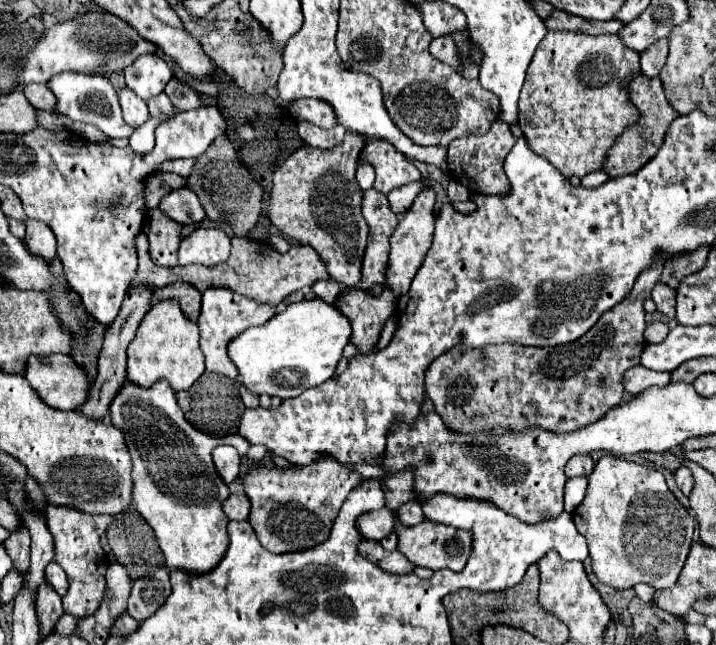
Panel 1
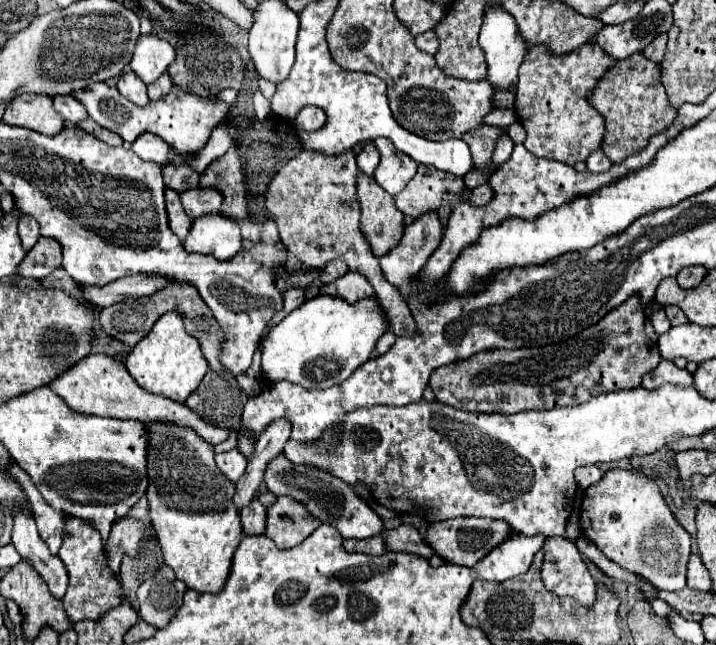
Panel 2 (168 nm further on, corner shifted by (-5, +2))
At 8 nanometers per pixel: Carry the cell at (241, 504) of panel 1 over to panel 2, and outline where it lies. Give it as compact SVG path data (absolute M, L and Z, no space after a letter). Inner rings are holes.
M254 500L250 506L240 510L242 518L242 530L248 536L260 536L266 532L266 508Z

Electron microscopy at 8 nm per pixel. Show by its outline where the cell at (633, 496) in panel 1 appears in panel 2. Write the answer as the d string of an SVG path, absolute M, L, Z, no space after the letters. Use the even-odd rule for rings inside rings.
M608 470L598 484L584 490L580 528L600 552L626 570L644 576L658 590L674 592L686 586L690 534L676 522L656 482L630 470Z

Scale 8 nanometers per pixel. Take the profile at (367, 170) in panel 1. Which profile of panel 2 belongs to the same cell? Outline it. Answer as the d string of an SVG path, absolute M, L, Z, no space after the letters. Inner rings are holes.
M368 142L368 144L362 148L362 152L356 156L356 162L358 162L360 172L364 172L364 174L368 174L368 176L374 174L376 166L378 166L378 150L376 150L374 142Z

